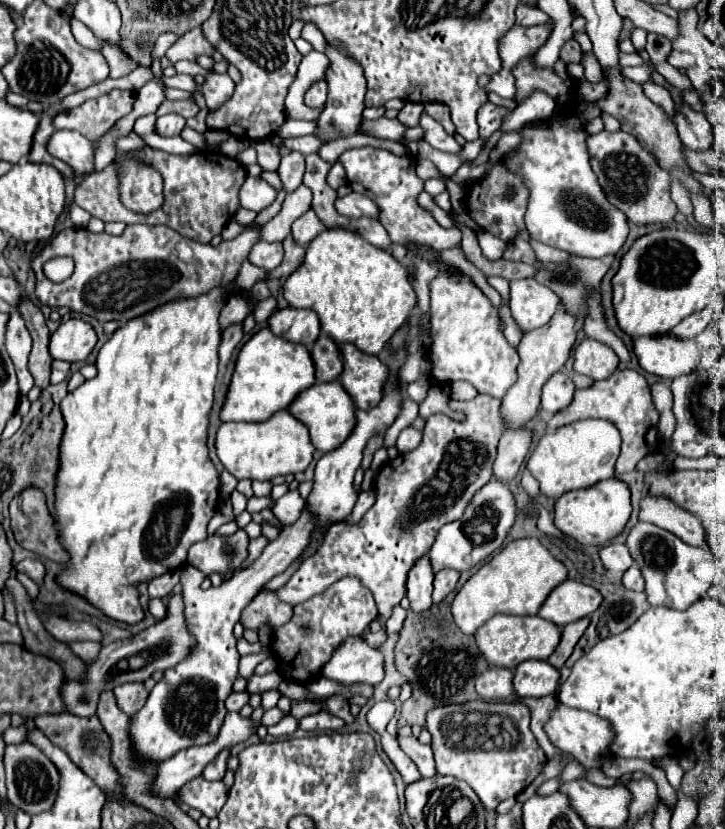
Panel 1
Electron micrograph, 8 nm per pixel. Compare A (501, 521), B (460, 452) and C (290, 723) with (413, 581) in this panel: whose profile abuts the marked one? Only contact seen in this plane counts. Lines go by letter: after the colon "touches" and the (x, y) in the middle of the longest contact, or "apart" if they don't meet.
A: touches (431, 563)
B: touches (409, 570)
C: apart

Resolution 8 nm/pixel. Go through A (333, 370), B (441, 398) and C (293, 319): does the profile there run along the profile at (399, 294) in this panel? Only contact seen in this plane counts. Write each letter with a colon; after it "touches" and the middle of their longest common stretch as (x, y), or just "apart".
A: touches (331, 337)
B: apart
C: touches (312, 311)

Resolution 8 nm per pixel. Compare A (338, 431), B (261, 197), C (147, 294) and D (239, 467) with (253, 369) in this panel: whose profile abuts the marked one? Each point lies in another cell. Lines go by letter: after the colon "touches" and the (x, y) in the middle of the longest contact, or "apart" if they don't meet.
A: touches (299, 393)
B: apart
C: apart
D: touches (255, 422)

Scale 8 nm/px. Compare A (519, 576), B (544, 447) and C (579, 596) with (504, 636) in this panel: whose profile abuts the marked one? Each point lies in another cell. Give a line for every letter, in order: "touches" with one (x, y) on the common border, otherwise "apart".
A: touches (504, 614)
B: apart
C: touches (548, 620)

